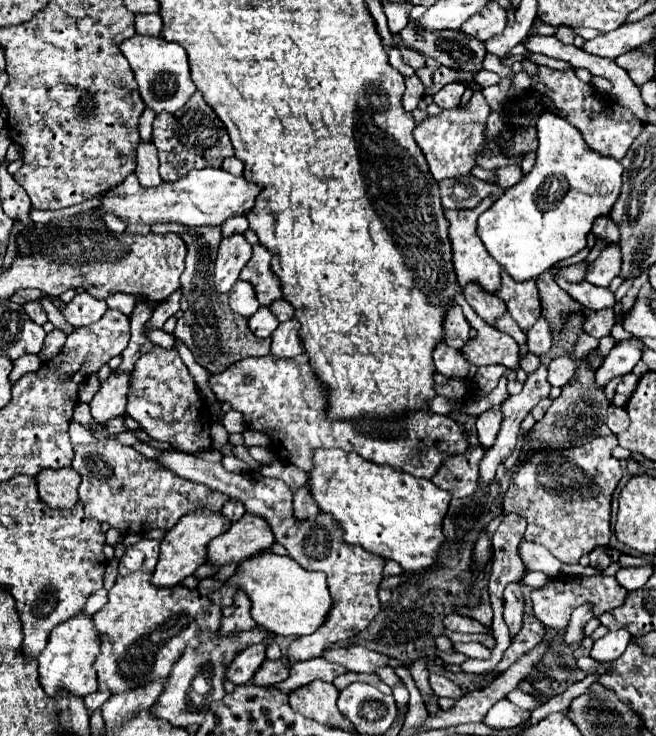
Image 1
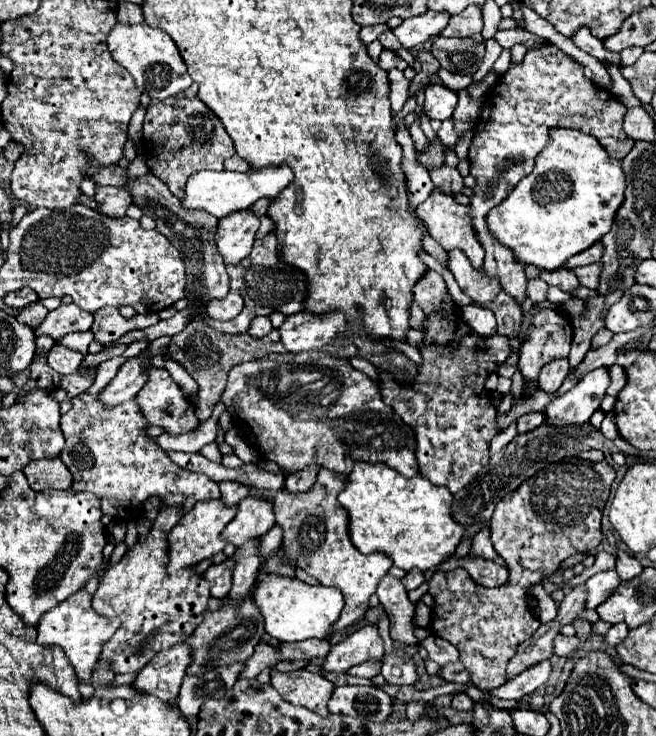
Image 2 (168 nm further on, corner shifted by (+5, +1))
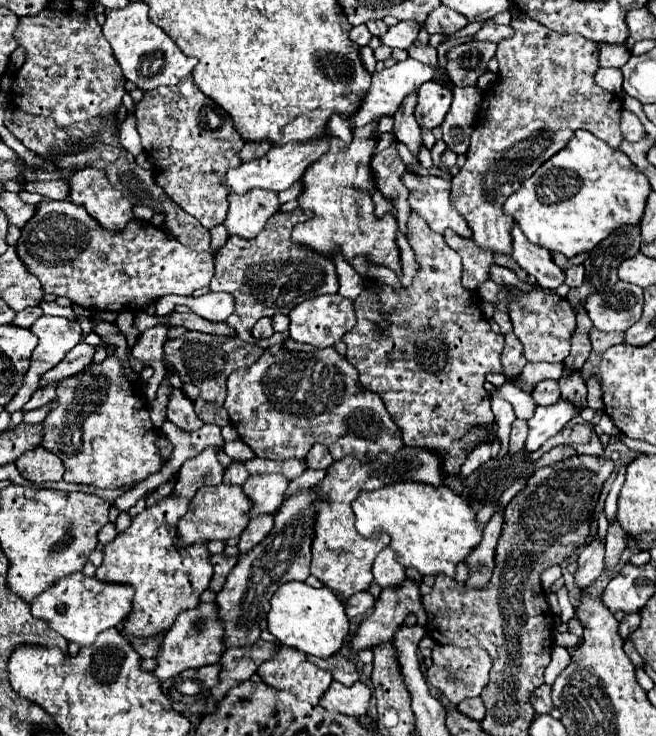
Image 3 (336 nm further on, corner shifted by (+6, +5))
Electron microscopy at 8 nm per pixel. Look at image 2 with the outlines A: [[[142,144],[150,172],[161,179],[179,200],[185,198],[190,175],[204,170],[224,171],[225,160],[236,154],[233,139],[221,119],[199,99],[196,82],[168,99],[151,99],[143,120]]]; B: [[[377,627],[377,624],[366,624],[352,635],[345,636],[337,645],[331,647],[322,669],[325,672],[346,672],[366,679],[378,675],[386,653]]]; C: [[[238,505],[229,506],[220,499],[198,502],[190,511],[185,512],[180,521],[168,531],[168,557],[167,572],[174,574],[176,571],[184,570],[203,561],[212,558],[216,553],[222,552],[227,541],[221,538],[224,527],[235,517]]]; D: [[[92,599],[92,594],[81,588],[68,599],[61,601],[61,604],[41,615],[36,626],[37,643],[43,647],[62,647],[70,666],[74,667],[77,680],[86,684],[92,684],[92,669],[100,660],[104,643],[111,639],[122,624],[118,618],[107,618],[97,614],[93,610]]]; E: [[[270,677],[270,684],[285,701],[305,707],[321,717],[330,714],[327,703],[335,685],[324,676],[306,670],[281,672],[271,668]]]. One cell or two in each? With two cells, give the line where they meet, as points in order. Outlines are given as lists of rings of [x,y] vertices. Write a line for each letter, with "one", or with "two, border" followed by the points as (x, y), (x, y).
A: one
B: two, border (381, 660), (373, 658), (363, 661), (350, 666), (345, 671)
C: one
D: one
E: one

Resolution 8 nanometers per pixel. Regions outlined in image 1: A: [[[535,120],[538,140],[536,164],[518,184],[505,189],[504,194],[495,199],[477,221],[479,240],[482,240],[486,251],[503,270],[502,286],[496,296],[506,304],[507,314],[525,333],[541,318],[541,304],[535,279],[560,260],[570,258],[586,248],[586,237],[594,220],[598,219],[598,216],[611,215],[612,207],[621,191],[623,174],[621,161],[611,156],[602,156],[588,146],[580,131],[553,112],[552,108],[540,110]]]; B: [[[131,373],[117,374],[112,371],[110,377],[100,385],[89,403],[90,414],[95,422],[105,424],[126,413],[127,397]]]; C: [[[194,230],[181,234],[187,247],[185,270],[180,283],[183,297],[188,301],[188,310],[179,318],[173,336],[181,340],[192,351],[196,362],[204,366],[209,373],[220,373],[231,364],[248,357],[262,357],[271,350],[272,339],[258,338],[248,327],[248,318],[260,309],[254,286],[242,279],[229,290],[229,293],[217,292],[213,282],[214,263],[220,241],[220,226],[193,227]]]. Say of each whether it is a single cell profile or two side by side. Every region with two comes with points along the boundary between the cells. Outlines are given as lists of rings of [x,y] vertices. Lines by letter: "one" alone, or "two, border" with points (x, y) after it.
A: two, border (503, 271), (519, 282), (526, 279), (534, 279)
B: one
C: two, border (229, 293), (228, 306), (246, 319)

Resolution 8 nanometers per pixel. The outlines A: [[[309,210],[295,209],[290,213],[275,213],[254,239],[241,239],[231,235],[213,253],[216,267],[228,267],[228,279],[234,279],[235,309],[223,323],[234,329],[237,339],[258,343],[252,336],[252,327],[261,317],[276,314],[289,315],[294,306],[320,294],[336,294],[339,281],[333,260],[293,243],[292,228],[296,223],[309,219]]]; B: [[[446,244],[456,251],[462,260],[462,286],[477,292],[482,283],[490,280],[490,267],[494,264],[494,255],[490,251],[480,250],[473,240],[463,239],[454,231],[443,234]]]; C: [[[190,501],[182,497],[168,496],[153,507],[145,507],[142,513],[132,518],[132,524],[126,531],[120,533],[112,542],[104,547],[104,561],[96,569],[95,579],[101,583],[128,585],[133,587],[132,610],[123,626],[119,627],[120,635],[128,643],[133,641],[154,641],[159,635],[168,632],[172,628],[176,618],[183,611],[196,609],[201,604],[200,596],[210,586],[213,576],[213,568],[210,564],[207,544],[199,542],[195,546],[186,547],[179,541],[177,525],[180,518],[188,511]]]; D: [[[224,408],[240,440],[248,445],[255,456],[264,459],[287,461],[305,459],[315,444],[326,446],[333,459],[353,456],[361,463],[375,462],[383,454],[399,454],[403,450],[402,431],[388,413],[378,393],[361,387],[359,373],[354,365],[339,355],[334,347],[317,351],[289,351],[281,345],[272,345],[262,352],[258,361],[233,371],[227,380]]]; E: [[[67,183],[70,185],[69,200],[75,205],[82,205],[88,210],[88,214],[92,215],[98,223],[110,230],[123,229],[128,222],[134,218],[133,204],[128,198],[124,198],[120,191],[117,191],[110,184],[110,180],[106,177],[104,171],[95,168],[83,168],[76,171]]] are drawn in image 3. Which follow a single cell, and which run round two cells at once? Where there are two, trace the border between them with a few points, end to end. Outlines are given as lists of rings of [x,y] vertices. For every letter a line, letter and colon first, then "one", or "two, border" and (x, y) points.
A: one
B: one
C: one
D: one
E: one

